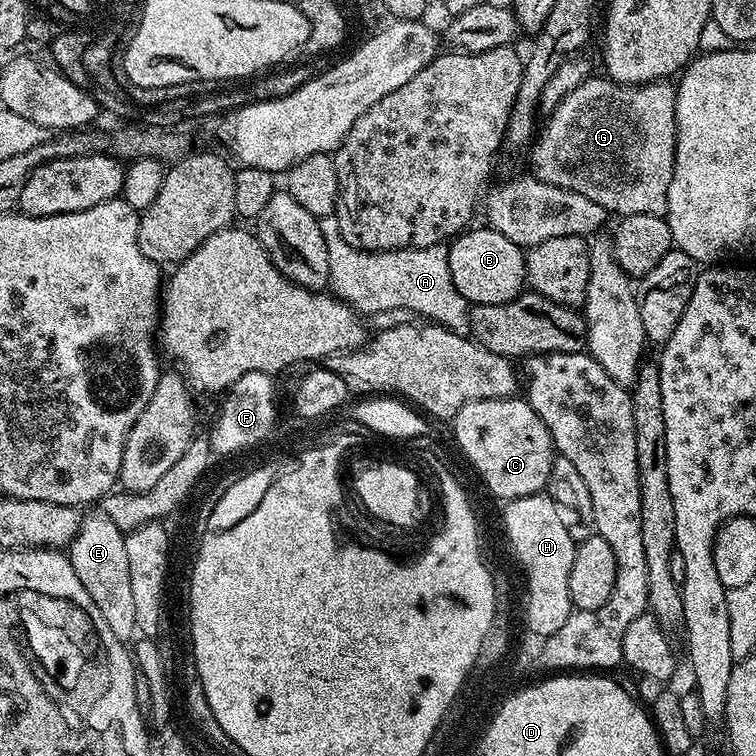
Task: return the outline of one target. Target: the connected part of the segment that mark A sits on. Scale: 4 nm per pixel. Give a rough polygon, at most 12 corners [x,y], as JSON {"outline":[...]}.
{"outline":[[319,217],[331,295],[469,335],[444,244],[367,252]]}

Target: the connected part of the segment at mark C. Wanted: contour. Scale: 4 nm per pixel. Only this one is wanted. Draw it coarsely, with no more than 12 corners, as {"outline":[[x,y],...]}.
{"outline":[[527,399],[479,400],[450,427],[501,501],[543,493],[558,453]]}

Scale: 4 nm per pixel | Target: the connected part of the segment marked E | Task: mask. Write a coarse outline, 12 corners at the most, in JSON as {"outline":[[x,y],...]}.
{"outline":[[85,515],[66,555],[114,638],[137,635],[125,533]]}

